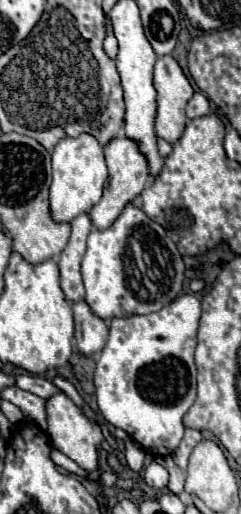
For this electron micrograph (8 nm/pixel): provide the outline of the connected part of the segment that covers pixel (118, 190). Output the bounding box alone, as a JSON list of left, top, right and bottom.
[89,137,149,229]

